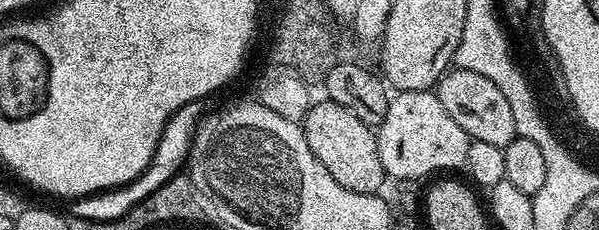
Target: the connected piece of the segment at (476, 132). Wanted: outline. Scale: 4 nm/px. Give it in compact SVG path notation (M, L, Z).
M458 68L448 69L437 83L437 93L445 112L449 112L449 116L453 116L457 124L461 124L468 138L505 147L517 137L513 111L509 109L509 100L505 100L501 88L497 88L493 80L481 76L481 72L469 72Z

